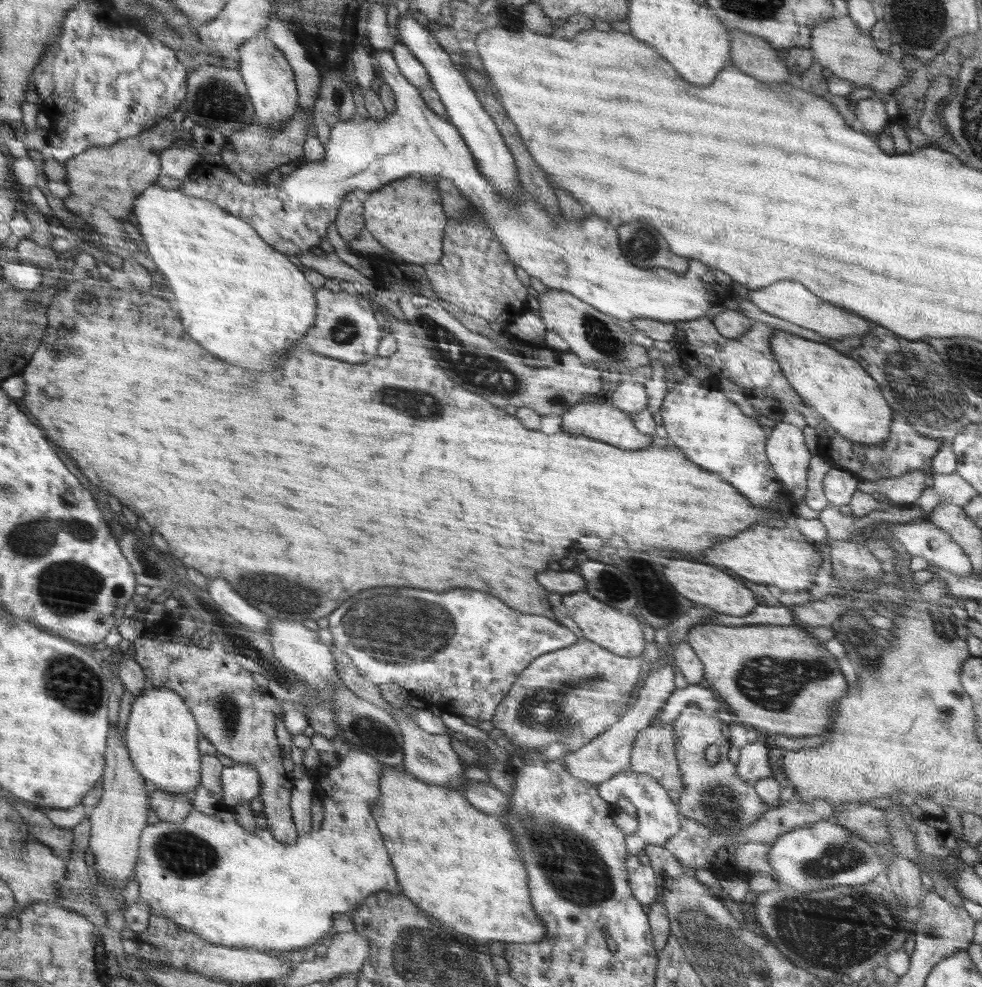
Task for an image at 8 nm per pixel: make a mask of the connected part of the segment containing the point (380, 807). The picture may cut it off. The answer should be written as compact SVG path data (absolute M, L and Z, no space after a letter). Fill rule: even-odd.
M404 770L386 771L381 777L382 798L374 799L374 818L378 818L378 826L382 826L382 839L386 838L386 851L390 850L390 858L394 858L393 866L398 866L400 894L431 919L479 943L536 943L546 938L545 925L530 902L532 892L526 886L528 876L520 851L514 848L518 843L500 820L472 807L464 794L446 785L416 780Z

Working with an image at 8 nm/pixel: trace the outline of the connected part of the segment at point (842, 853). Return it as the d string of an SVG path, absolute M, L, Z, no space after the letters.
M830 820L785 833L771 844L768 855L770 868L774 870L778 883L782 887L788 886L805 893L826 890L837 885L867 884L881 873L886 873L874 845L856 838Z

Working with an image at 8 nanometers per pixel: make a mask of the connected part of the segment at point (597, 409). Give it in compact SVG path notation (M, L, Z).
M582 402L571 406L566 414L562 415L562 430L570 434L582 434L602 442L610 442L612 446L621 447L624 450L638 450L653 446L654 435L642 434L634 428L630 414L606 402Z

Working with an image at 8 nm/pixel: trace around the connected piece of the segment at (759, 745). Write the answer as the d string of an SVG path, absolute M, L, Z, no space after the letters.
M756 741L743 746L739 752L737 767L745 781L756 782L766 777L772 777L766 742Z

